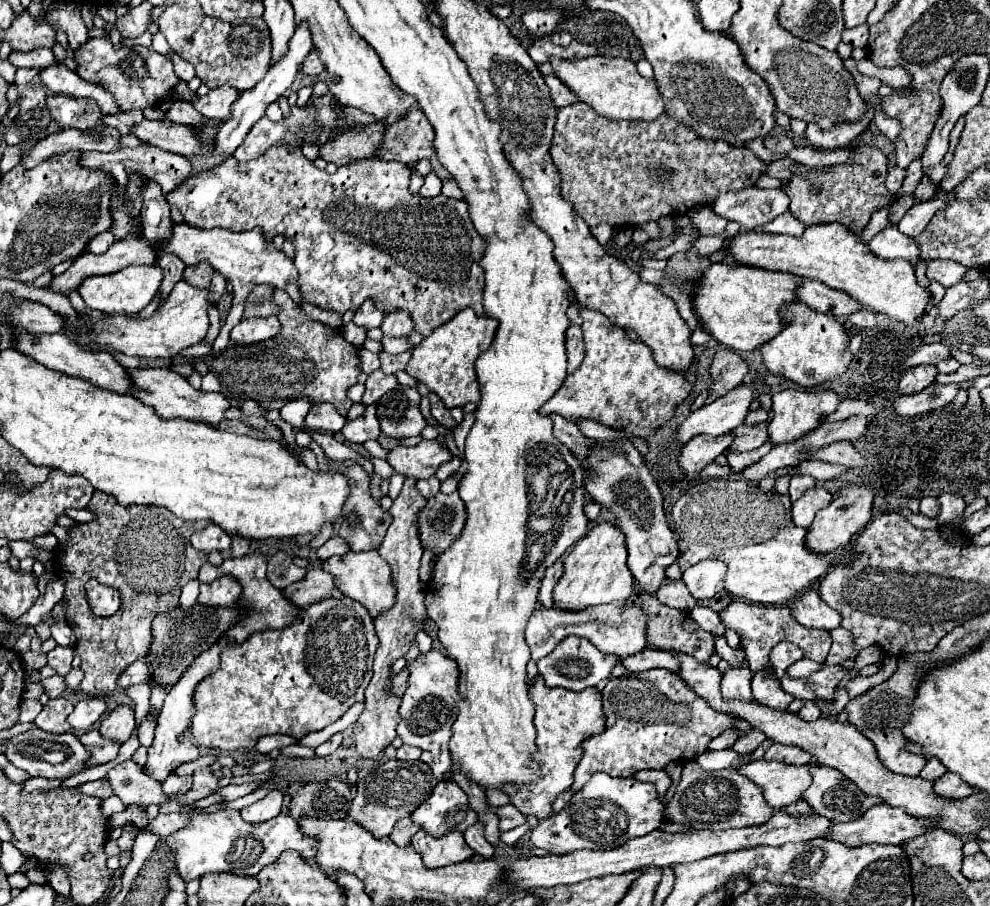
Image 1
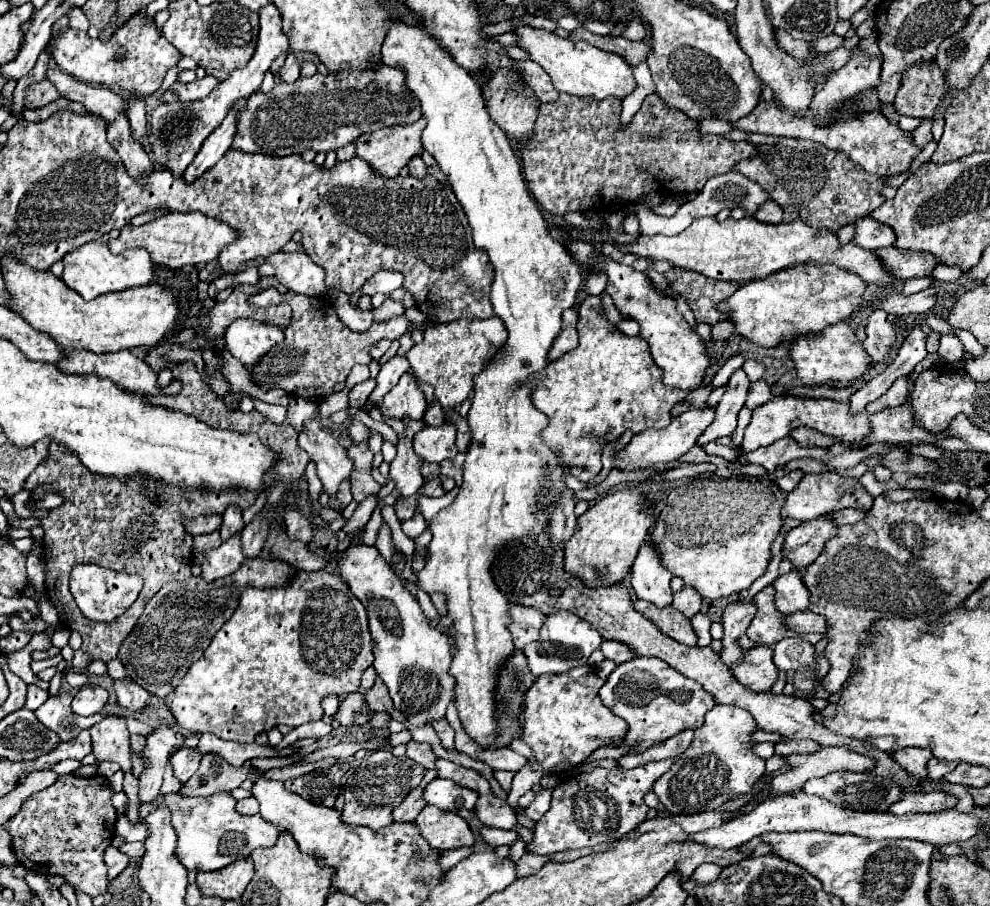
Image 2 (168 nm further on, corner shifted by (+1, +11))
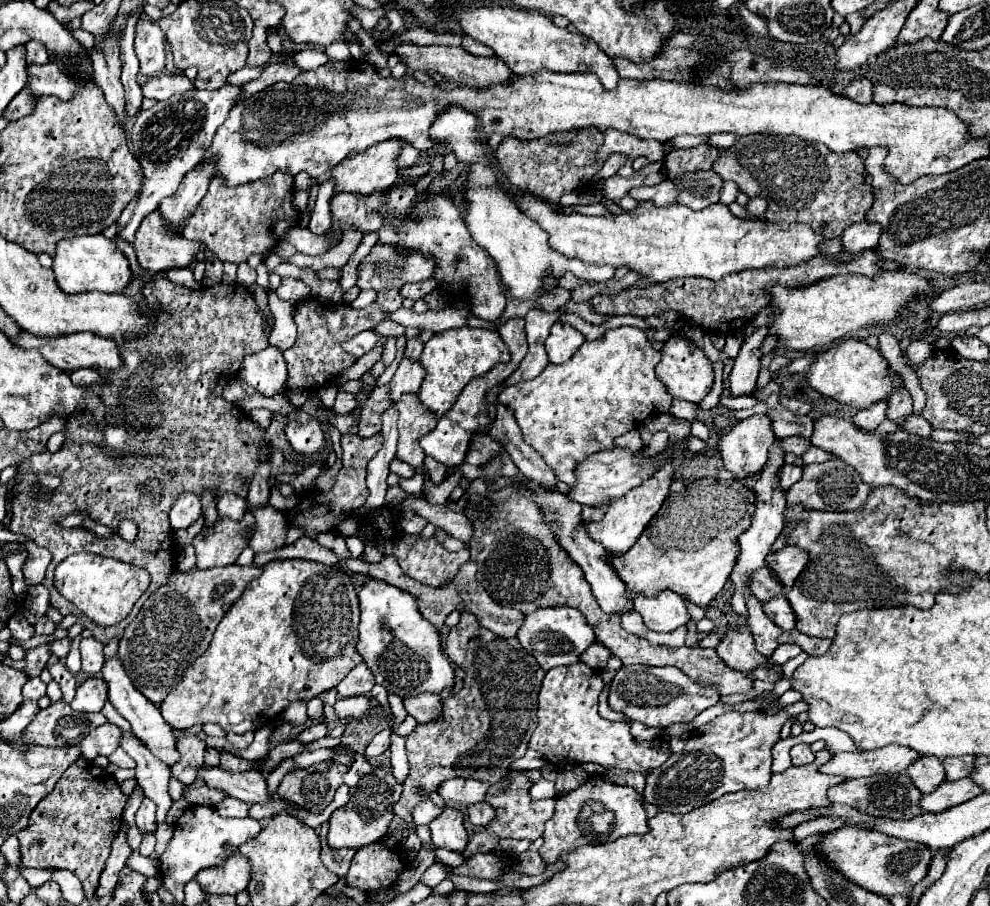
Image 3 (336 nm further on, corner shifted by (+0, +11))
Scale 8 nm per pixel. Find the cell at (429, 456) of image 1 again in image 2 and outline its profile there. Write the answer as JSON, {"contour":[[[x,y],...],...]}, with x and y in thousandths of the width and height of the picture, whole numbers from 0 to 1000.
{"contour":[[[458,469],[429,471],[417,482],[417,498],[429,511],[445,511],[447,507],[458,507],[462,502],[460,474]]]}

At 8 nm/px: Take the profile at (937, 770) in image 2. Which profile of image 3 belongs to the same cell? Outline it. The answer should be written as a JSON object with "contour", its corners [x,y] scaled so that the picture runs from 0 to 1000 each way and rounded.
{"contour":[[[972,833],[972,836],[958,836],[954,838],[954,849],[956,849],[956,860],[958,862],[968,862],[974,858],[980,858],[984,851],[984,833]]]}

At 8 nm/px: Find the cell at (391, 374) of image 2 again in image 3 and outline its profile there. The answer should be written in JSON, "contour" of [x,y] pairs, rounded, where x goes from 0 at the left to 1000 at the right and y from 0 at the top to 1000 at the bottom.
{"contour":[[[418,372],[418,374],[412,376],[408,392],[410,392],[410,394],[418,394],[418,396],[422,398],[424,392],[426,392],[426,387],[428,387],[428,376],[424,376],[422,372]]]}

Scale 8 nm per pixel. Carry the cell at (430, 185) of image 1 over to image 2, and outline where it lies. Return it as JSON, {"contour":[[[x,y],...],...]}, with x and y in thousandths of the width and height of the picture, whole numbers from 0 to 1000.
{"contour":[[[421,171],[421,173],[417,173],[417,175],[413,178],[413,193],[421,195],[421,198],[431,195],[431,182],[427,180],[427,175],[425,175],[423,171]]]}

